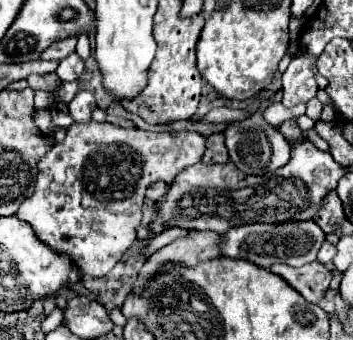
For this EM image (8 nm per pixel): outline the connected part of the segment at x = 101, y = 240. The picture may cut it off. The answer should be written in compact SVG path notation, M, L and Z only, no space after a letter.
M82 122L66 130L66 138L56 142L54 148L40 160L40 174L34 194L26 198L16 216L28 222L36 236L56 252L66 252L90 276L106 276L122 254L136 240L136 228L142 220L142 204L146 188L156 180L172 182L184 168L198 164L206 152L206 134L180 130L180 132L150 132L128 130L108 122Z

